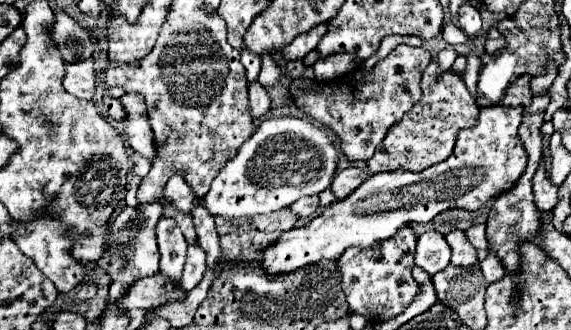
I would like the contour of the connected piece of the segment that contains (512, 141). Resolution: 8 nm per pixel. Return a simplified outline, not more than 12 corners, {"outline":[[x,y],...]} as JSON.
{"outline":[[522,106],[480,108],[448,160],[370,176],[260,252],[268,276],[512,188]]}

